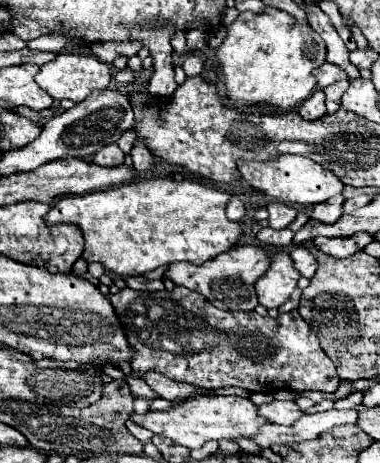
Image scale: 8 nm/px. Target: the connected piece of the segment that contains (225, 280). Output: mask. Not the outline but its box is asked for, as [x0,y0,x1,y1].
[165,244,271,310]

